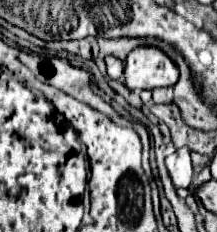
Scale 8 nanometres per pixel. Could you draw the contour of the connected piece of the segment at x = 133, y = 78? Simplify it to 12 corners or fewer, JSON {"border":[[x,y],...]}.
{"border":[[158,47],[126,59],[132,91],[172,87],[178,65]]}

